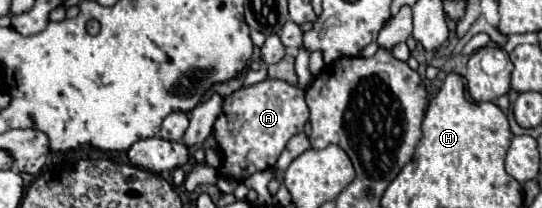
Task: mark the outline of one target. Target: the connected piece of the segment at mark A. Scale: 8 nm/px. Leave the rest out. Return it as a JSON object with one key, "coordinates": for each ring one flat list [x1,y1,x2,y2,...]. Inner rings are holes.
{"coordinates":[[268,78,268,80,262,80,252,86,242,86,236,92,228,94,224,98,222,114,216,118,214,130,212,130,212,138,218,144,216,150,222,156,222,166,218,168,218,176,224,176,224,178,230,178,236,182,244,182,252,174,268,170,270,166,276,164,276,160,282,154,282,150,286,148,288,140,304,130,306,122,308,122,308,106,304,102,304,90,290,86,284,80,270,80]]}

